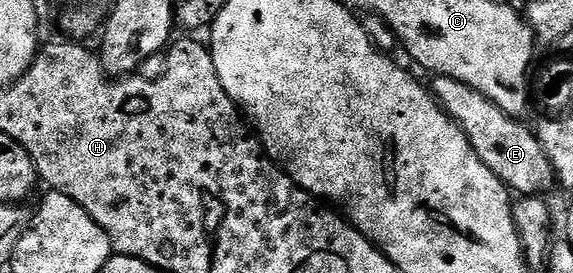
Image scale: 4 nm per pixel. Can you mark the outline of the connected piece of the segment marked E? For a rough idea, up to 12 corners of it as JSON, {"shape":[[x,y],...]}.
{"shape":[[466,83],[432,96],[478,159],[516,195],[547,194],[552,164],[535,132]]}

